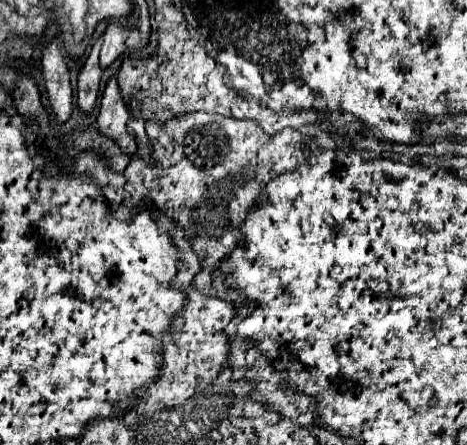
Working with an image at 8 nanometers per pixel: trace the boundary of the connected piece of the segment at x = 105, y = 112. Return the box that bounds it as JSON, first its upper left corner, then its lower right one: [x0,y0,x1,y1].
[97,77,137,155]

